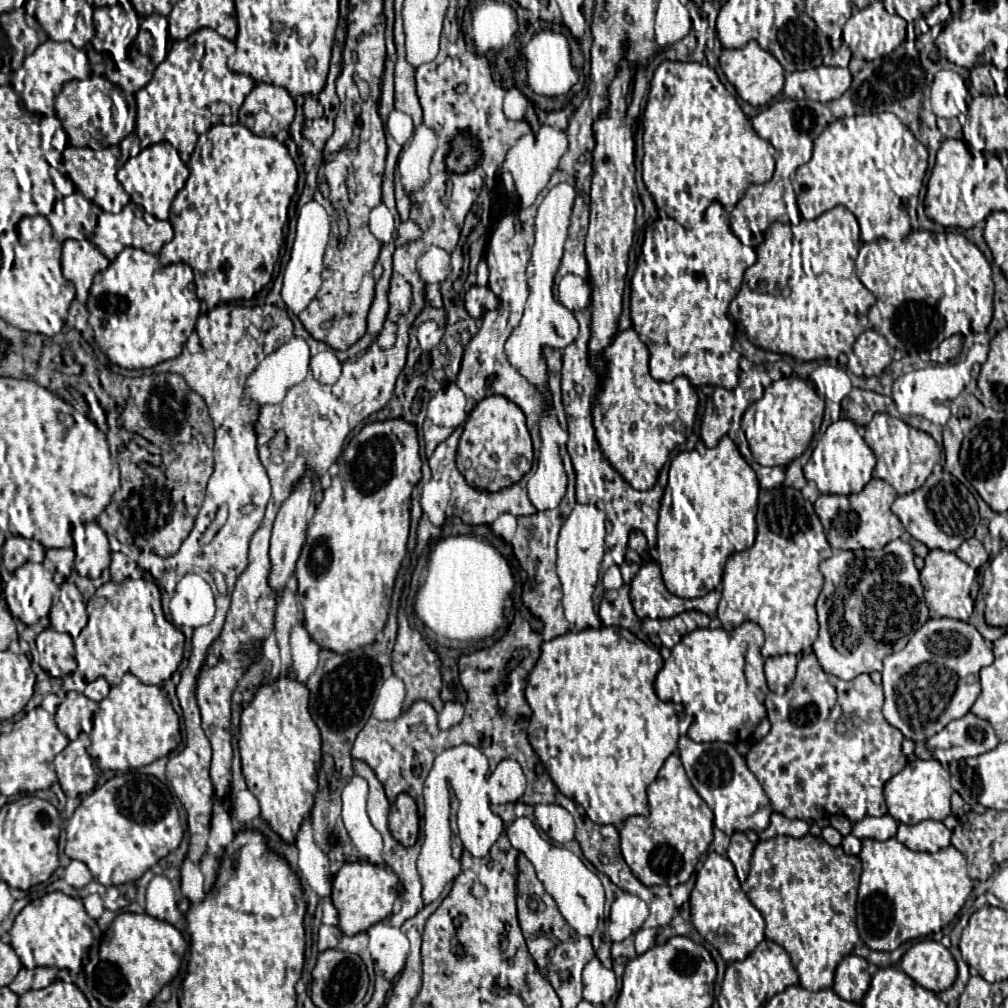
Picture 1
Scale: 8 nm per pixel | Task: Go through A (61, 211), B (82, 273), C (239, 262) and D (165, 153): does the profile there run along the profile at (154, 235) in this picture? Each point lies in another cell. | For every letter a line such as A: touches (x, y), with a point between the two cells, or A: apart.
A: touches (96, 224)
B: touches (99, 249)
C: touches (172, 236)
D: touches (140, 205)

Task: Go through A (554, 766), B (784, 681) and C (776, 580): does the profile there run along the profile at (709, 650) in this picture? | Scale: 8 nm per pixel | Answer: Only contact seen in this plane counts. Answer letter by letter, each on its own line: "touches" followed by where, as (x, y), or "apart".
A: touches (672, 701)
B: touches (765, 676)
C: touches (758, 625)

